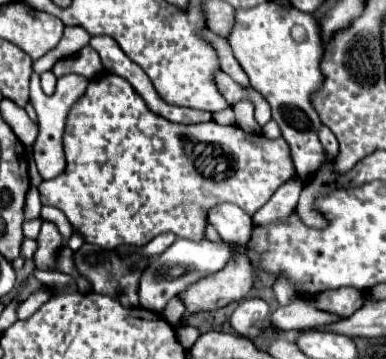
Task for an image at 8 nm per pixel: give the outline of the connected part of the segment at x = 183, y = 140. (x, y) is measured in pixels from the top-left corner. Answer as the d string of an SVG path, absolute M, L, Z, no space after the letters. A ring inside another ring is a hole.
M105 74L89 83L85 95L71 109L67 119L67 131L63 137L67 167L61 175L39 185L41 203L61 209L71 225L85 237L87 243L95 243L103 249L115 249L119 245L143 245L161 233L175 233L189 241L205 239L205 227L209 211L221 203L235 203L247 215L255 215L275 193L279 183L295 173L289 147L283 137L271 141L263 135L249 135L235 125L219 125L215 121L181 125L155 115L145 101L135 93L129 81L113 74ZM153 137L163 141L163 149L153 149ZM221 145L221 151L231 159L231 171L217 171L211 161L209 147Z

